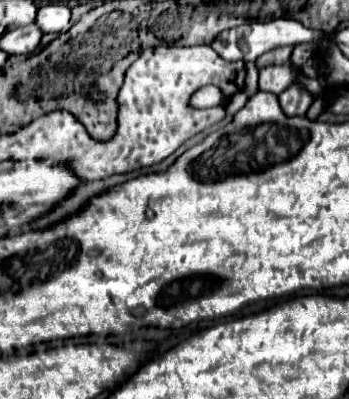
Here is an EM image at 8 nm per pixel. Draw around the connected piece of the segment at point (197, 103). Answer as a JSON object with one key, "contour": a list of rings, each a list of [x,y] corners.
{"contour":[[[204,86],[200,90],[194,92],[194,96],[190,96],[190,105],[195,108],[208,108],[218,104],[220,100],[220,92],[214,86]]]}

